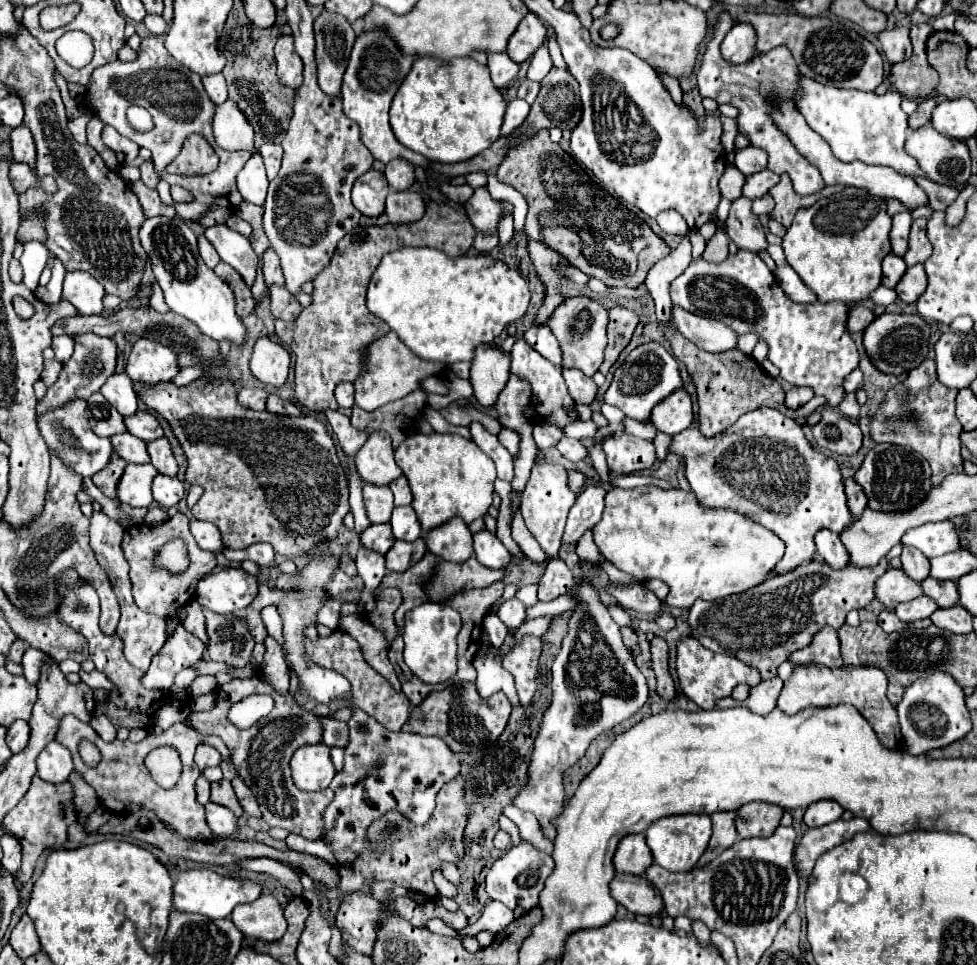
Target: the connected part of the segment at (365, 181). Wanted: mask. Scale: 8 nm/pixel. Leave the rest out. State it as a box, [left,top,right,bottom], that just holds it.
[352,170,388,216]

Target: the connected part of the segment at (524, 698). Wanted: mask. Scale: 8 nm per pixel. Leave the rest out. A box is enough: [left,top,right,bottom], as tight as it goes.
[502,638,540,704]

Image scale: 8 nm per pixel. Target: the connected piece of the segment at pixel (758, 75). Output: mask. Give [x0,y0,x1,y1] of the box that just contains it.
[696,10,824,194]

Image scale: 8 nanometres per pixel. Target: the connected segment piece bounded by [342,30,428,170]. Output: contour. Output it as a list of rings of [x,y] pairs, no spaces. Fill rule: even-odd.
[[[372,30],[372,32],[364,32],[356,38],[346,74],[344,74],[344,82],[342,82],[342,102],[344,102],[344,114],[354,120],[360,126],[360,140],[362,144],[372,152],[372,156],[384,164],[388,164],[394,158],[406,158],[412,164],[418,164],[426,170],[428,160],[420,154],[416,154],[414,150],[402,146],[390,124],[388,124],[388,108],[390,102],[398,90],[398,86],[402,84],[404,76],[410,72],[412,68],[412,56],[402,56],[402,52],[396,48],[396,44],[392,44],[392,40],[388,40],[388,36],[382,36],[382,32]]]

